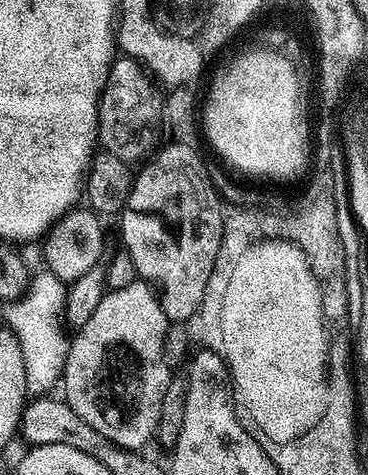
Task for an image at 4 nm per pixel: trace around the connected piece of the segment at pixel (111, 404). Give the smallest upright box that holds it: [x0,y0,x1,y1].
[61,280,172,451]

